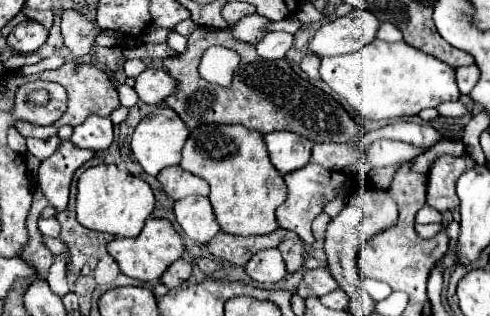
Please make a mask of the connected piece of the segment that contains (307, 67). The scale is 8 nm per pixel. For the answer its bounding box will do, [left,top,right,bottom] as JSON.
[300,53,320,81]

